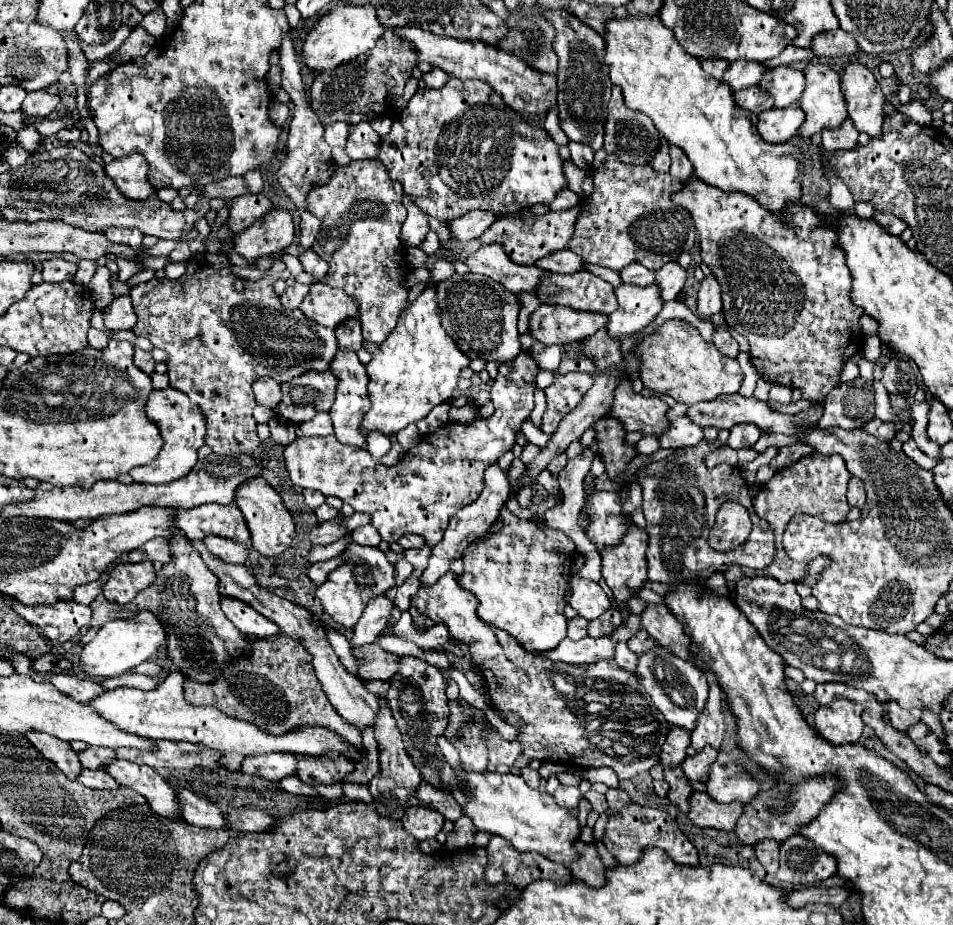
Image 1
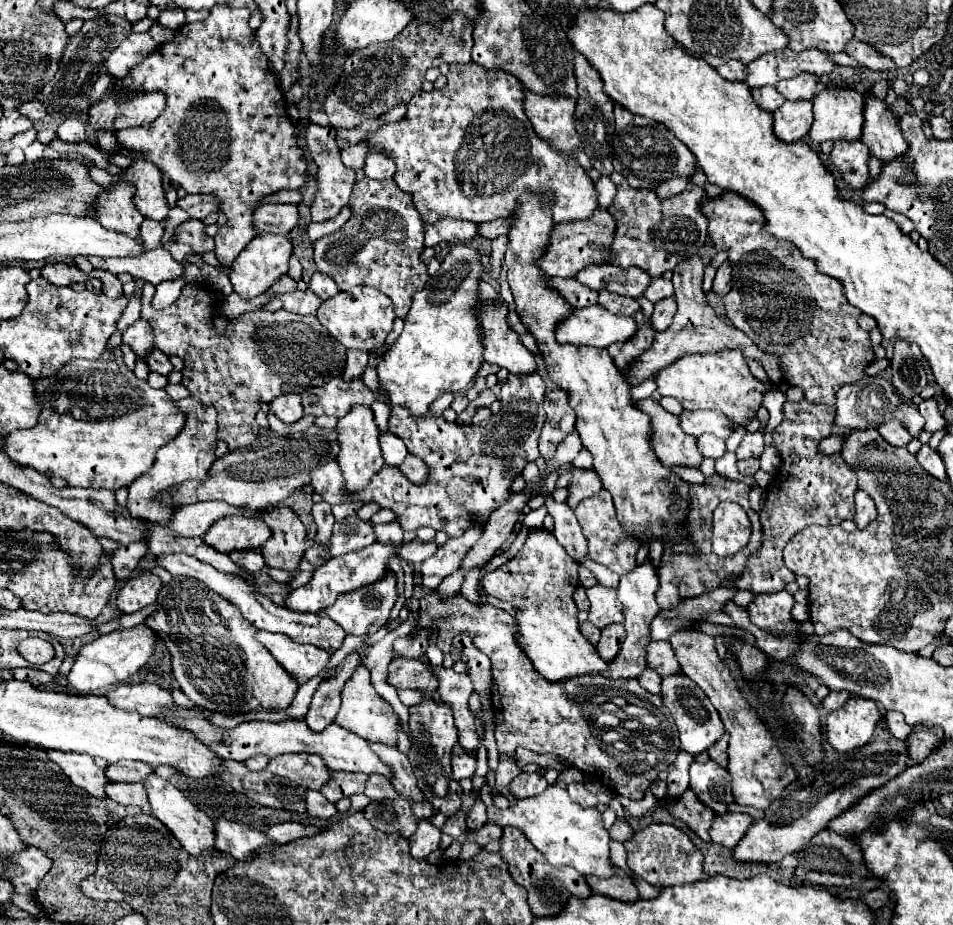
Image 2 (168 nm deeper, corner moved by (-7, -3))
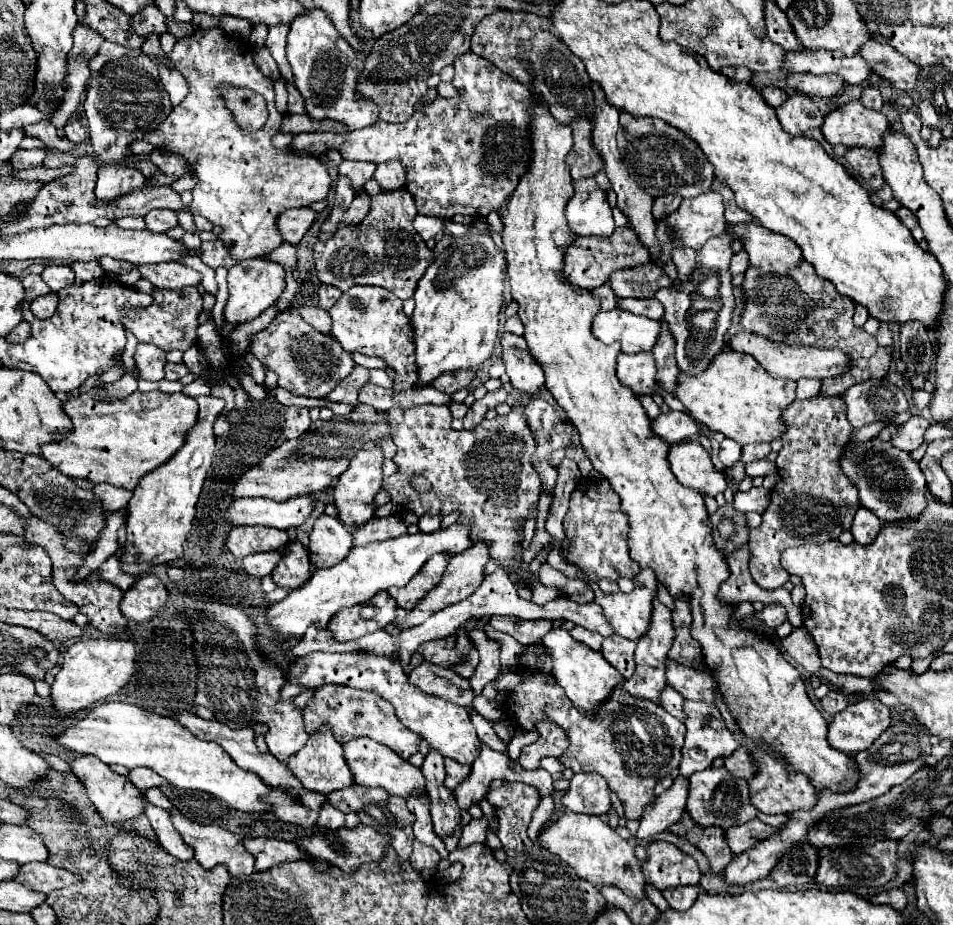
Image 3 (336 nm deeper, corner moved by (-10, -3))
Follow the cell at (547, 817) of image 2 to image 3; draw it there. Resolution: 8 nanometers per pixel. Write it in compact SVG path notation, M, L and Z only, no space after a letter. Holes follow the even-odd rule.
M569 808L563 810L563 814L547 822L539 834L537 834L537 844L553 854L557 854L563 862L567 862L583 880L591 882L593 886L603 886L603 884L613 884L621 888L629 896L645 896L643 886L645 878L641 872L641 862L637 860L631 844L623 840L609 824L601 822L599 816L585 816L585 814L575 814Z

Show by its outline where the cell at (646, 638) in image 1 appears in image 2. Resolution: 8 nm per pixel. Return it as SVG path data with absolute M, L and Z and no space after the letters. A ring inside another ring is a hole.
M650 642L648 644L648 666L656 670L662 678L682 674L670 642Z

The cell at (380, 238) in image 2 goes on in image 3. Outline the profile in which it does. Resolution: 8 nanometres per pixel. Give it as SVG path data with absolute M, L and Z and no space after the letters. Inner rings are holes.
M407 188L383 190L377 196L369 196L369 200L371 210L361 224L343 226L333 234L331 240L315 242L313 250L317 276L321 282L337 286L341 292L355 284L373 284L387 288L399 300L413 298L419 278L433 262L431 250L413 228L413 220L417 216L415 202Z

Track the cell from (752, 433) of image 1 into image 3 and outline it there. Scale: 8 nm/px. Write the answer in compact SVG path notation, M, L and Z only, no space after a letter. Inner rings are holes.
M759 442L759 444L747 444L747 446L743 446L743 454L741 454L741 460L745 462L745 464L749 464L749 462L755 462L755 460L761 460L761 458L765 458L767 454L771 452L771 446L765 442Z

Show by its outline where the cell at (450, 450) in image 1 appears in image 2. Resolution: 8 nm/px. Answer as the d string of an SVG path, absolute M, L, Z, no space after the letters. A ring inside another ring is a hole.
M510 374L506 384L500 388L500 402L500 414L472 426L456 426L440 416L422 416L416 420L406 406L390 408L390 430L394 422L394 430L402 440L406 440L408 452L428 466L428 480L424 486L410 484L397 467L385 465L380 474L372 478L366 490L360 494L346 494L342 490L344 482L338 462L328 462L326 466L316 468L312 472L312 486L328 504L374 502L380 508L392 510L404 530L432 526L434 530L446 532L450 538L458 538L474 522L488 522L490 514L512 494L510 486L522 474L526 458L528 462L536 462L540 456L538 438L546 418L542 408L544 380L538 374L528 374L528 378L512 378ZM396 422L400 422L398 428ZM492 434L494 450L488 448L488 444L492 444Z

